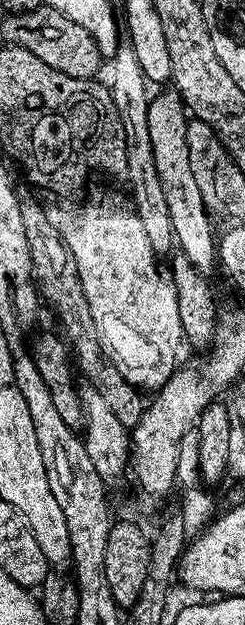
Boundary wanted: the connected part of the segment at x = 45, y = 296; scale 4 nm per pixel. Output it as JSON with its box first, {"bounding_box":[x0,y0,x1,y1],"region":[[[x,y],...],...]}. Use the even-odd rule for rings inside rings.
{"bounding_box":[20,200,145,429],"region":[[[22,200],[20,205],[23,231],[27,238],[27,247],[31,253],[32,275],[38,294],[42,300],[51,305],[63,329],[64,340],[72,351],[78,370],[86,376],[86,382],[94,385],[99,391],[111,413],[119,419],[119,423],[132,429],[144,413],[145,403],[142,402],[140,392],[128,383],[119,369],[110,361],[102,350],[98,337],[98,328],[91,316],[91,309],[87,304],[87,297],[83,294],[83,285],[71,266],[71,258],[65,246],[62,232],[56,229],[44,209],[35,201]]]}

